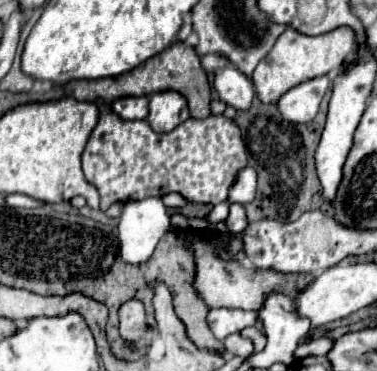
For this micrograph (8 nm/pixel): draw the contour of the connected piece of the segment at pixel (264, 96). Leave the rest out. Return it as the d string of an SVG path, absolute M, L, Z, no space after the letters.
M289 26L279 36L279 40L271 48L271 52L257 64L257 68L251 76L257 98L267 104L277 102L293 86L297 86L305 80L329 74L333 70L339 70L341 64L347 60L347 56L351 56L353 48L355 48L355 34L347 26L341 26L337 30L331 30L331 32L319 34L319 36L305 36Z

